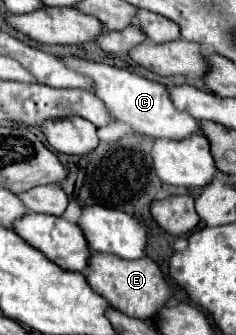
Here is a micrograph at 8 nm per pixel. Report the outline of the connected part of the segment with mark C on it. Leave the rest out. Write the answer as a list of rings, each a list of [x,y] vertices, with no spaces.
[[[64,58],[66,64],[86,76],[90,76],[94,80],[94,94],[106,104],[106,108],[112,112],[112,116],[128,126],[132,126],[136,132],[144,134],[144,136],[152,136],[152,138],[170,138],[170,140],[182,140],[182,138],[188,138],[196,132],[202,132],[200,128],[200,122],[194,118],[194,116],[188,116],[188,112],[180,112],[174,104],[172,104],[172,98],[168,96],[168,88],[158,84],[158,82],[152,82],[152,80],[146,80],[138,74],[132,74],[128,70],[122,70],[122,68],[116,68],[116,66],[108,66],[104,62],[92,62],[92,60],[80,60],[80,58]]]

